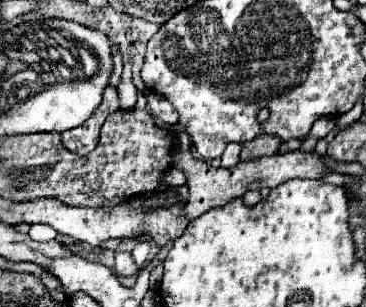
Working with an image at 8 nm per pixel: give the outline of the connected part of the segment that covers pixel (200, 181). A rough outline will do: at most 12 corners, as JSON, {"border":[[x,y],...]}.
{"border":[[175,135],[173,167],[187,177],[185,215],[197,219],[249,189],[333,173],[315,151],[215,169]]}

